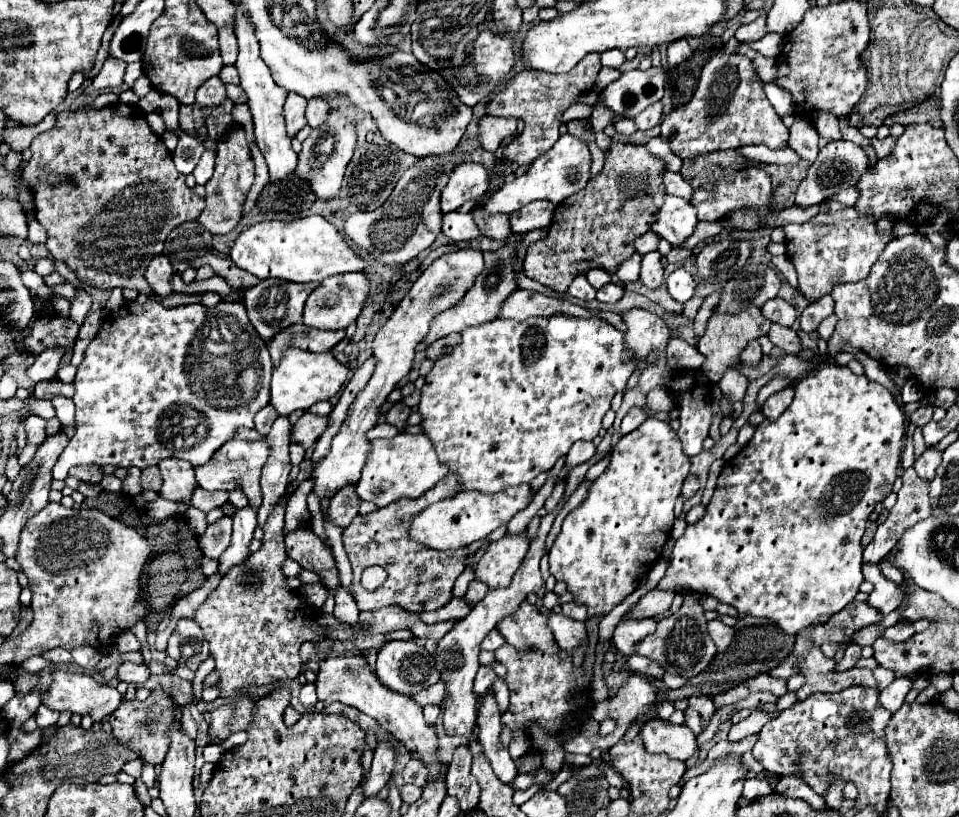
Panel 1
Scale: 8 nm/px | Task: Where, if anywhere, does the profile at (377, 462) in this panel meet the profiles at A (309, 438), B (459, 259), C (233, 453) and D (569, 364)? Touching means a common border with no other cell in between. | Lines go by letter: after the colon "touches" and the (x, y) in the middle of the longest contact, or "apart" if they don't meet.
A: apart
B: touches (365, 464)
C: apart
D: touches (436, 452)

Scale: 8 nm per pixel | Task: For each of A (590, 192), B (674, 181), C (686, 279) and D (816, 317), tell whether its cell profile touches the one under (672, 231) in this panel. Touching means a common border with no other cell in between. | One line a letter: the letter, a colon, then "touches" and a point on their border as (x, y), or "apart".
A: touches (658, 211)
B: touches (679, 197)
C: apart
D: apart

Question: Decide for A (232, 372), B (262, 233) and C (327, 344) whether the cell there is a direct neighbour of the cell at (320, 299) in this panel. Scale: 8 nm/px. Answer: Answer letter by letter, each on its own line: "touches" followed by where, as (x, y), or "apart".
A: apart
B: touches (340, 273)
C: touches (322, 329)

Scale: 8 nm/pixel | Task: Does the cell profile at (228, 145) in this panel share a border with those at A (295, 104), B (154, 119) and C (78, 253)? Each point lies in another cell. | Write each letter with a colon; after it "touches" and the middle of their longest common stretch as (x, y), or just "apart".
A: apart
B: apart
C: touches (204, 208)

